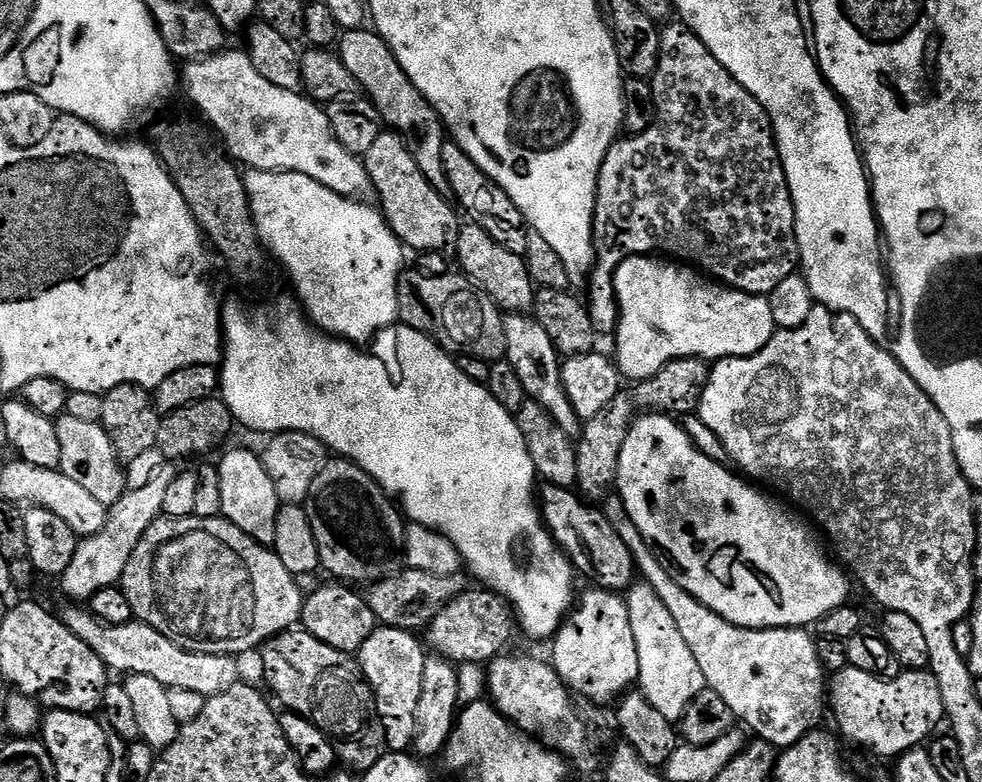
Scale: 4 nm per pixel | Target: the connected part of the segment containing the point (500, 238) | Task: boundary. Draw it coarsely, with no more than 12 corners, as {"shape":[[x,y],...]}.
{"shape":[[454,142],[440,164],[468,220],[523,257],[530,232],[518,206]]}

